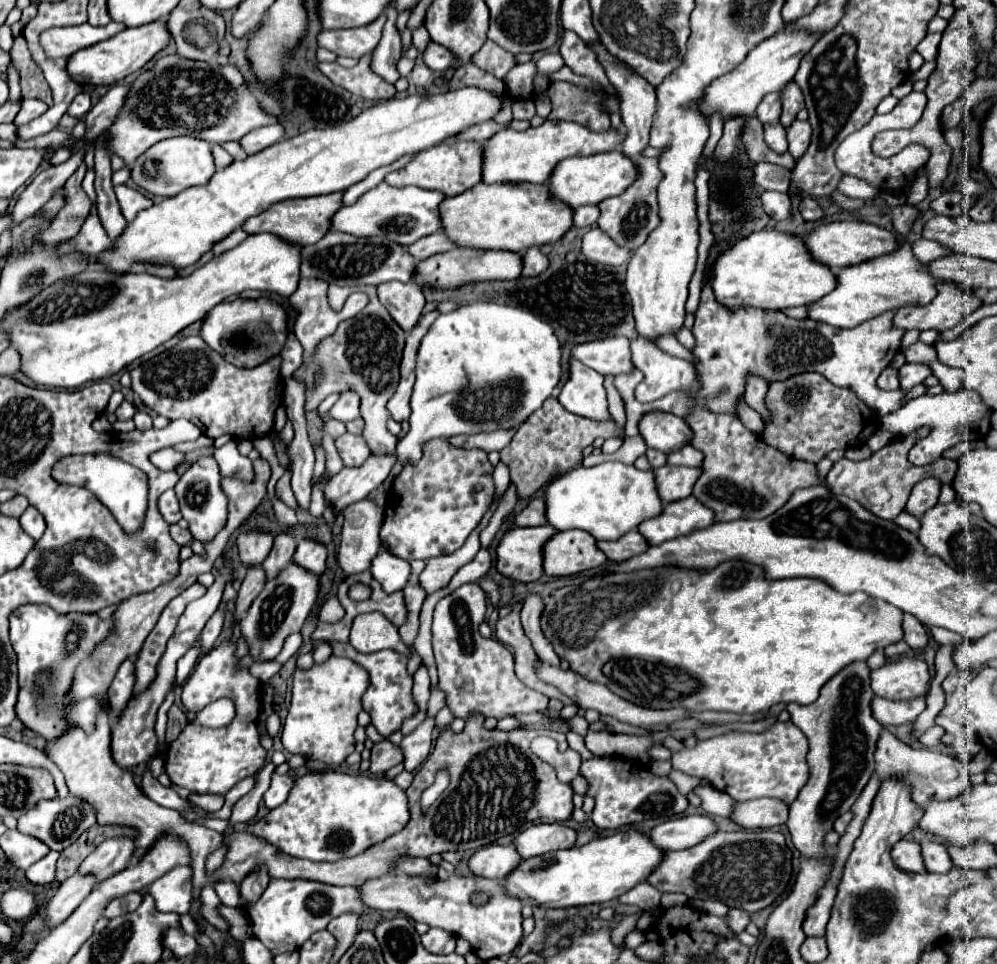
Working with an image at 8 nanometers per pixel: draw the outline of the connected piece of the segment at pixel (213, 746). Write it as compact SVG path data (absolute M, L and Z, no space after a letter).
M230 640L202 656L182 688L182 704L186 712L200 712L206 704L218 698L230 698L234 702L236 716L232 724L219 729L192 724L168 748L166 774L176 786L190 792L226 794L238 780L256 774L266 762L268 752L260 744L256 726L260 714L260 680L256 680L248 668L240 666L236 645Z

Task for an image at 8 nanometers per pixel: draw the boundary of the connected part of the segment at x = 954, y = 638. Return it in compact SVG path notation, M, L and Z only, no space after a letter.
M927 626L927 628L933 639L942 645L952 644L955 646L959 643L959 635L954 632L936 626Z

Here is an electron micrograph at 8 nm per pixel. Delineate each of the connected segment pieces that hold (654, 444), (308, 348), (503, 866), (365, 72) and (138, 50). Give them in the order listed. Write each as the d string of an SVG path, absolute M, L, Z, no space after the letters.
M658 410L644 414L638 422L638 430L648 448L662 450L664 454L674 452L692 440L692 432L682 418Z
M302 278L300 284L298 284L298 290L288 298L288 304L290 308L294 310L294 324L292 324L292 330L296 334L296 338L300 340L302 348L304 348L304 358L310 360L312 356L312 350L314 346L318 344L318 340L334 334L334 330L338 328L338 324L344 320L354 318L356 314L361 312L368 304L368 297L366 294L353 293L349 296L343 310L340 312L334 312L326 300L326 290L328 290L328 284L324 280L316 280L316 278Z
M488 844L476 850L468 860L468 870L474 876L484 878L504 878L514 866L518 866L520 856L516 854L514 846L502 844Z
M364 54L360 58L360 62L354 68L342 68L338 64L318 64L318 70L322 70L322 74L326 74L334 84L342 86L344 90L362 96L366 100L386 100L392 98L396 94L394 86L390 86L388 82L384 82L382 78L378 78L378 74L374 74L370 70L370 54Z
M156 20L152 24L138 26L138 28L126 28L126 30L122 30L122 34L118 34L118 36L106 40L106 42L82 48L74 56L68 56L66 58L68 74L78 84L92 84L92 86L104 84L104 86L110 86L116 80L122 80L124 76L140 70L156 52L160 52L168 44L168 38L170 38L168 28L160 20Z

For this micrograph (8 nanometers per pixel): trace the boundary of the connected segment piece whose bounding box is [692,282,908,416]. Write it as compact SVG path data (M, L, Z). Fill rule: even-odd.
M708 282L702 288L702 298L700 298L700 306L696 310L696 322L692 328L692 334L696 338L696 348L692 350L692 354L700 360L696 364L696 370L698 370L698 376L702 382L702 390L698 392L698 404L702 404L714 412L734 414L736 400L738 400L738 396L744 394L746 374L760 374L766 382L772 382L772 380L784 380L784 378L800 374L800 372L820 372L836 386L852 390L876 414L880 414L880 416L892 414L898 408L902 408L902 404L906 404L908 392L904 392L904 390L886 392L886 390L878 388L876 378L892 362L892 358L900 352L902 336L906 334L904 330L894 328L894 322L892 322L894 314L896 314L896 310L888 310L886 314L880 314L878 318L872 318L870 322L862 322L856 328L838 330L834 326L820 324L820 322L814 322L808 318L806 320L792 320L786 314L772 312L772 310L746 308L746 310L728 312L726 308L722 308L714 300L714 294L712 294L710 282Z

